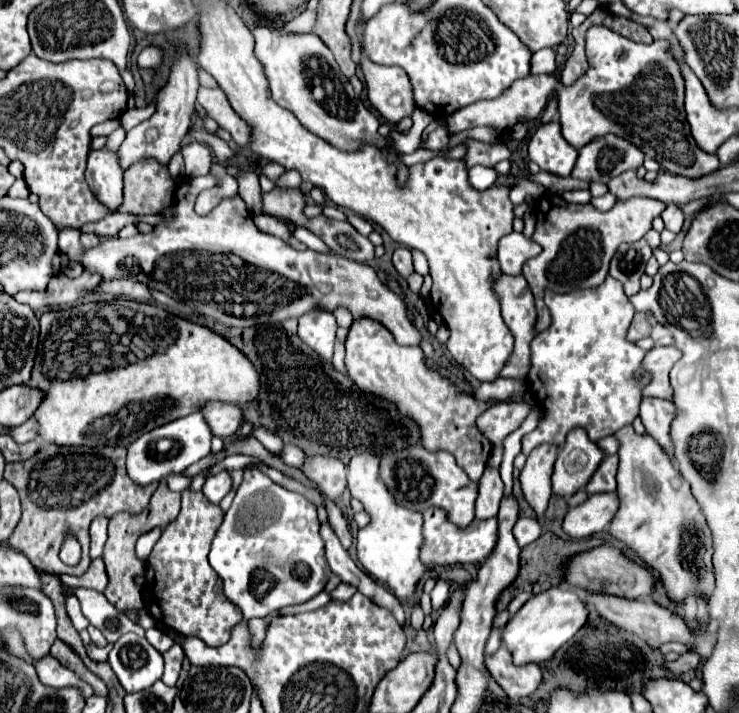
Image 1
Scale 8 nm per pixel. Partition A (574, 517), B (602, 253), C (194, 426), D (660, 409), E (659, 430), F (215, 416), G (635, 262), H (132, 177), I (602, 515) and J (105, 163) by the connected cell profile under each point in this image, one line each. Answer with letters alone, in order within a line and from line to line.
A I
B
C
D E
F
G
H
J

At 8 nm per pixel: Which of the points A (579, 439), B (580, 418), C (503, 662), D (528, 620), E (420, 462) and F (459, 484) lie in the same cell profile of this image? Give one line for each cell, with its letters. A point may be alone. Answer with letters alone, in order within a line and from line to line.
A
B
C
D
E F

